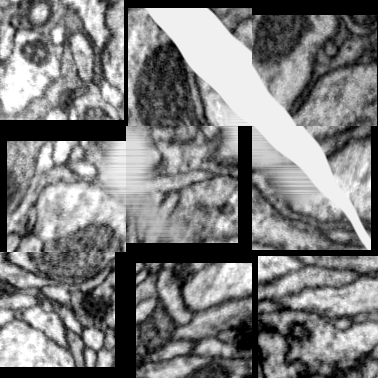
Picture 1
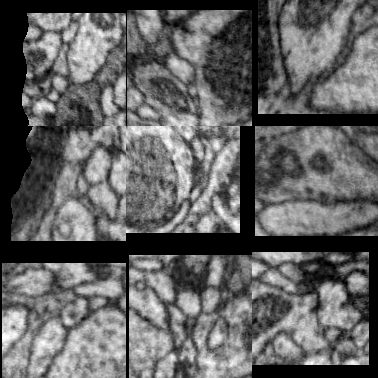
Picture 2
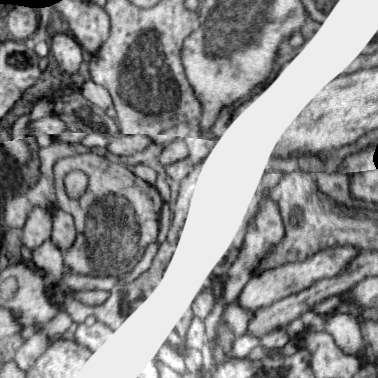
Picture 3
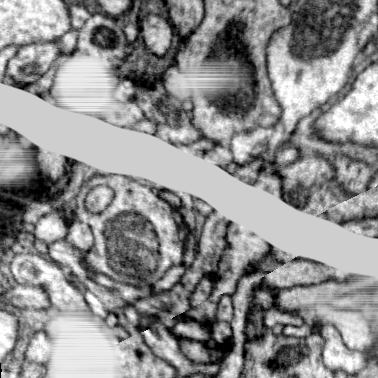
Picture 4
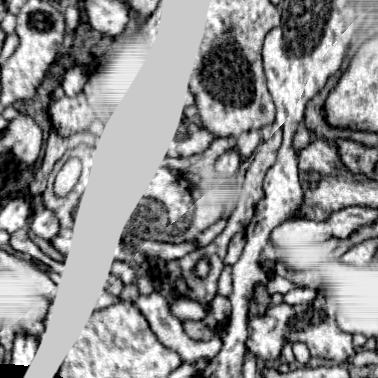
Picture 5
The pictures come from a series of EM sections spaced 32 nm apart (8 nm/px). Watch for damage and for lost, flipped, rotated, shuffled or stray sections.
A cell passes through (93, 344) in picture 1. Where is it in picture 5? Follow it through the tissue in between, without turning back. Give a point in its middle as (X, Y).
(188, 311)

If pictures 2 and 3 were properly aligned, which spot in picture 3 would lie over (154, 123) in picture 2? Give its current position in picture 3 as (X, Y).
(96, 149)

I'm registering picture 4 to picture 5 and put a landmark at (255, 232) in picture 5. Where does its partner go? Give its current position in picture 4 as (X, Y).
(223, 277)

